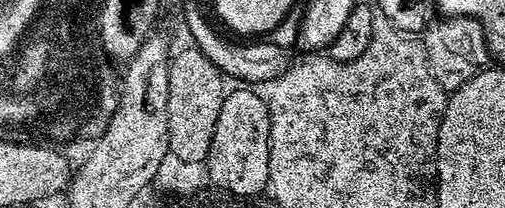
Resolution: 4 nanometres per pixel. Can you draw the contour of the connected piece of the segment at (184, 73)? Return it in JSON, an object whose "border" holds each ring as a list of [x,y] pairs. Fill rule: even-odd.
{"border":[[[188,44],[184,50],[174,51],[167,77],[167,144],[170,153],[181,160],[206,163],[213,144],[213,128],[217,128],[217,116],[221,116],[225,97],[223,81],[224,73],[196,45]]]}

